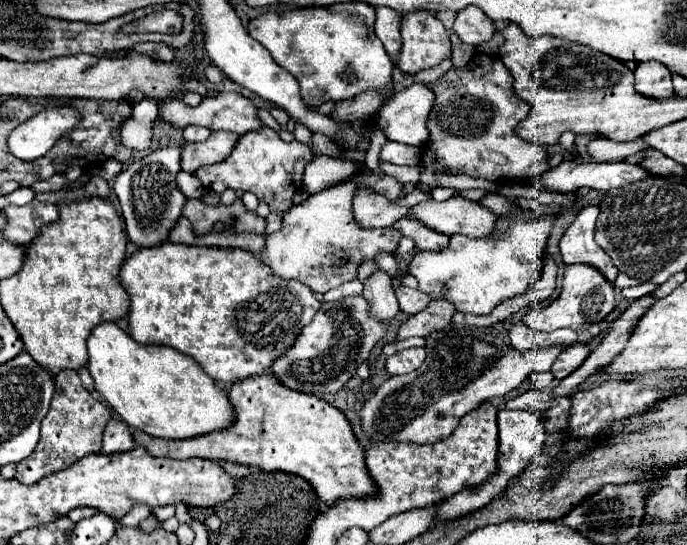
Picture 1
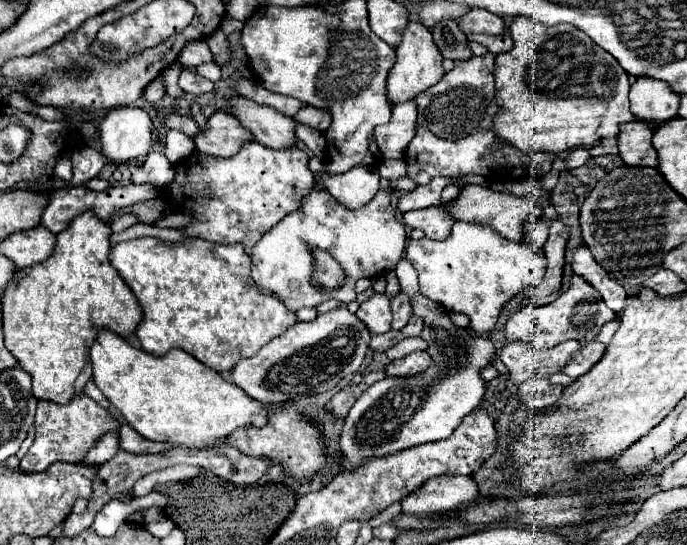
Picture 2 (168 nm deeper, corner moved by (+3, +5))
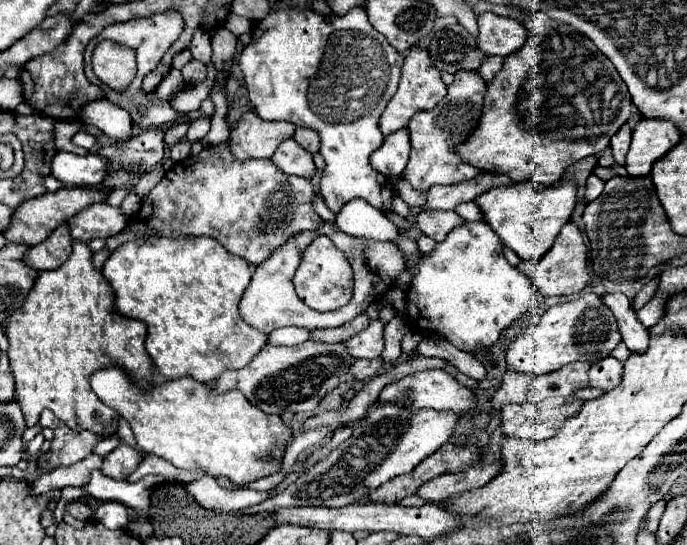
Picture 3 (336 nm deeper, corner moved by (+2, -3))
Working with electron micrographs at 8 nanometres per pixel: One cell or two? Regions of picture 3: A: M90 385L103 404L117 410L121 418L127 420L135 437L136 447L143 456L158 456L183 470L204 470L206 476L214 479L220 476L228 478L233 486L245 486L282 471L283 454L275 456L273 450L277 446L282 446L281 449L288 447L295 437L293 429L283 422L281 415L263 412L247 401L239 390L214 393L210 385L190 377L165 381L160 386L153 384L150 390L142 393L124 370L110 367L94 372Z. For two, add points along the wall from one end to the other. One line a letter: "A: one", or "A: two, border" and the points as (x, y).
A: one

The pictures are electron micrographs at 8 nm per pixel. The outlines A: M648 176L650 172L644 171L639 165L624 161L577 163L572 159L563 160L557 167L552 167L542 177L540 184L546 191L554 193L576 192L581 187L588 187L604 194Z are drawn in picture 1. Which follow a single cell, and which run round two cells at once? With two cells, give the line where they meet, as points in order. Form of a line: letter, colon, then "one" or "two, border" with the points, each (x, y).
A: one

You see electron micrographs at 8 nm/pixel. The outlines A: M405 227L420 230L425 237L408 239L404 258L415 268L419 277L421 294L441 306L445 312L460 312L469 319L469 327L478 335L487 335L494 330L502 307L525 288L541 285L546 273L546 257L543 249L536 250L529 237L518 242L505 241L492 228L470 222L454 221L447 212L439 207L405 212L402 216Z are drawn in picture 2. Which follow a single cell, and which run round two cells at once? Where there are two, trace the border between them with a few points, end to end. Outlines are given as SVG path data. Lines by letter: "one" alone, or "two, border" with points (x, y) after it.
A: two, border (455, 221), (445, 238), (439, 240), (425, 237)

